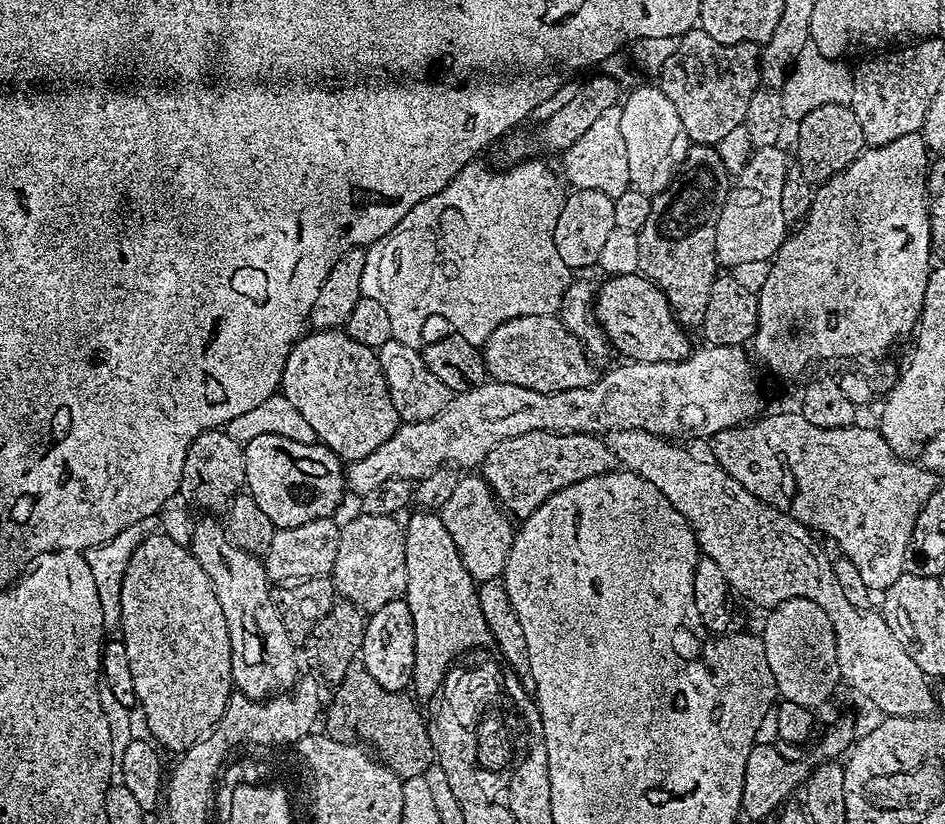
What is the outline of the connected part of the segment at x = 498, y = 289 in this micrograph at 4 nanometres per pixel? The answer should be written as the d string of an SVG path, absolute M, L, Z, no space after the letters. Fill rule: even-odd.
M521 160L505 167L505 172L483 168L480 162L467 164L441 192L418 202L390 234L368 245L360 294L386 306L392 315L392 339L420 348L428 319L441 316L455 335L483 346L510 318L559 313L562 298L574 279L573 269L558 258L558 246L554 246L554 226L558 226L566 192L560 189L561 177L542 161Z

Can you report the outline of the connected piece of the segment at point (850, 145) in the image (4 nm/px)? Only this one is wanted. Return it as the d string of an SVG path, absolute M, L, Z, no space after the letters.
M847 103L820 105L817 109L810 110L798 121L798 128L800 137L796 140L794 160L809 184L813 186L823 184L831 176L850 166L850 162L854 162L854 158L858 158L866 147L862 126Z

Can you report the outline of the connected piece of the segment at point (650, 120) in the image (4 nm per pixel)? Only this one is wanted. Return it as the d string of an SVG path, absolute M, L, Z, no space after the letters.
M659 86L636 88L625 95L620 108L622 114L622 139L626 142L626 159L630 165L630 182L642 194L655 196L662 191L680 169L690 143L682 118L674 110L674 102L662 94Z

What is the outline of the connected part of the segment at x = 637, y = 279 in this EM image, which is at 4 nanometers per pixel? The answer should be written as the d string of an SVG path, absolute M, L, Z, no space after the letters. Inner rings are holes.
M635 272L634 274L609 276L603 282L605 284L601 288L597 287L594 292L594 315L605 341L611 347L613 344L624 355L621 357L638 362L678 362L686 359L694 351L694 344L688 341L689 333L684 325L677 322L666 294L654 282L650 282L650 278Z

